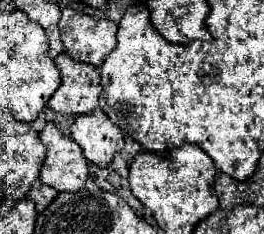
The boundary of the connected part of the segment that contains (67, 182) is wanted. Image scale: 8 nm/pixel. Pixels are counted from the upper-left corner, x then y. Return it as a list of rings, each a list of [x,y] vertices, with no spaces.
[[[47,124],[39,136],[47,148],[39,180],[57,192],[77,192],[85,188],[89,168],[85,156],[81,154],[81,146],[63,136],[53,124]]]

